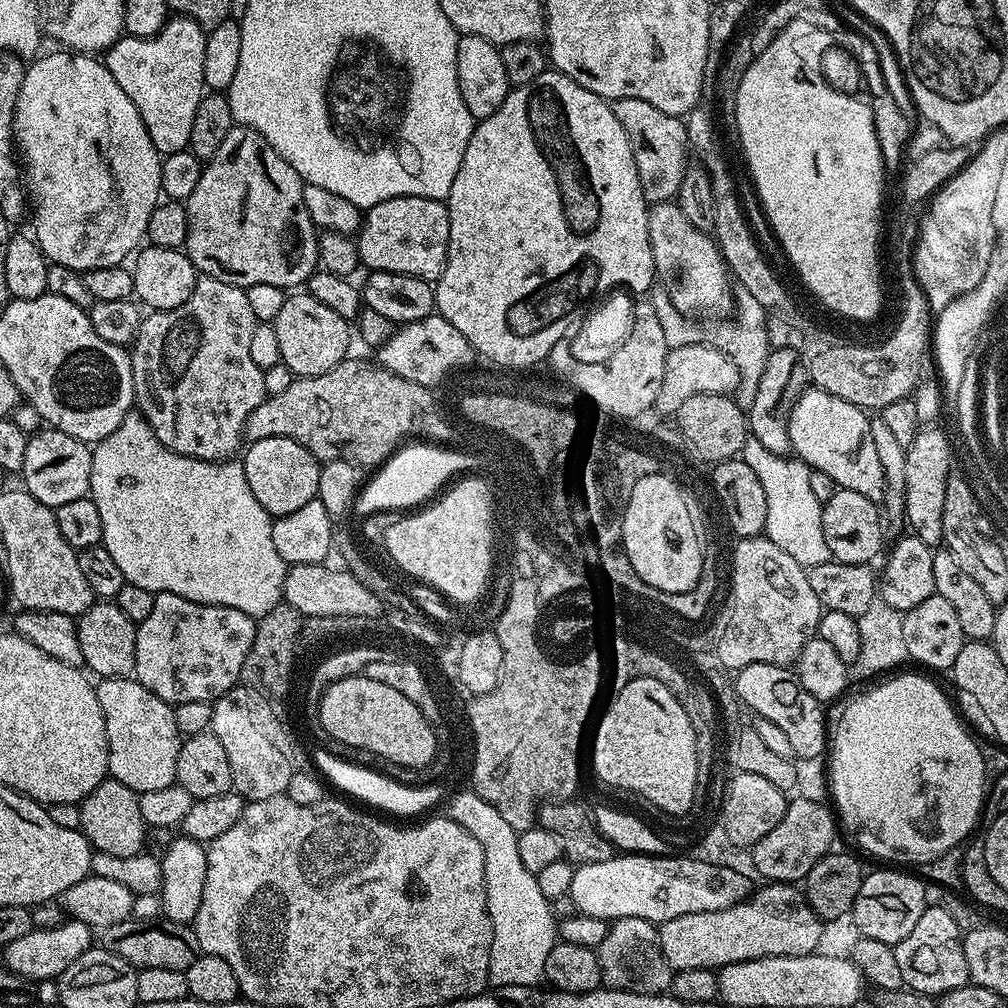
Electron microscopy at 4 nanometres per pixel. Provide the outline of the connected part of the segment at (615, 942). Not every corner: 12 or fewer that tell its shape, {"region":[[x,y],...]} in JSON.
{"region":[[608,925],[594,950],[614,992],[667,993],[674,969],[657,925]]}

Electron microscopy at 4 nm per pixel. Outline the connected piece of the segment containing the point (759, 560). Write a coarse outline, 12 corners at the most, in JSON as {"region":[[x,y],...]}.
{"region":[[764,534],[735,541],[727,670],[795,665],[822,615]]}

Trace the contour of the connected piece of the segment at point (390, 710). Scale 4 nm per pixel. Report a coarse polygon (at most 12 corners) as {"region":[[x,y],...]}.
{"region":[[366,674],[330,685],[321,725],[407,770],[434,733],[414,702]]}

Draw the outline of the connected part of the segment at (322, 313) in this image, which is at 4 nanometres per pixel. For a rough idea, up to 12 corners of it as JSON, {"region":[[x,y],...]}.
{"region":[[292,294],[274,322],[280,363],[296,378],[349,355],[349,321]]}

